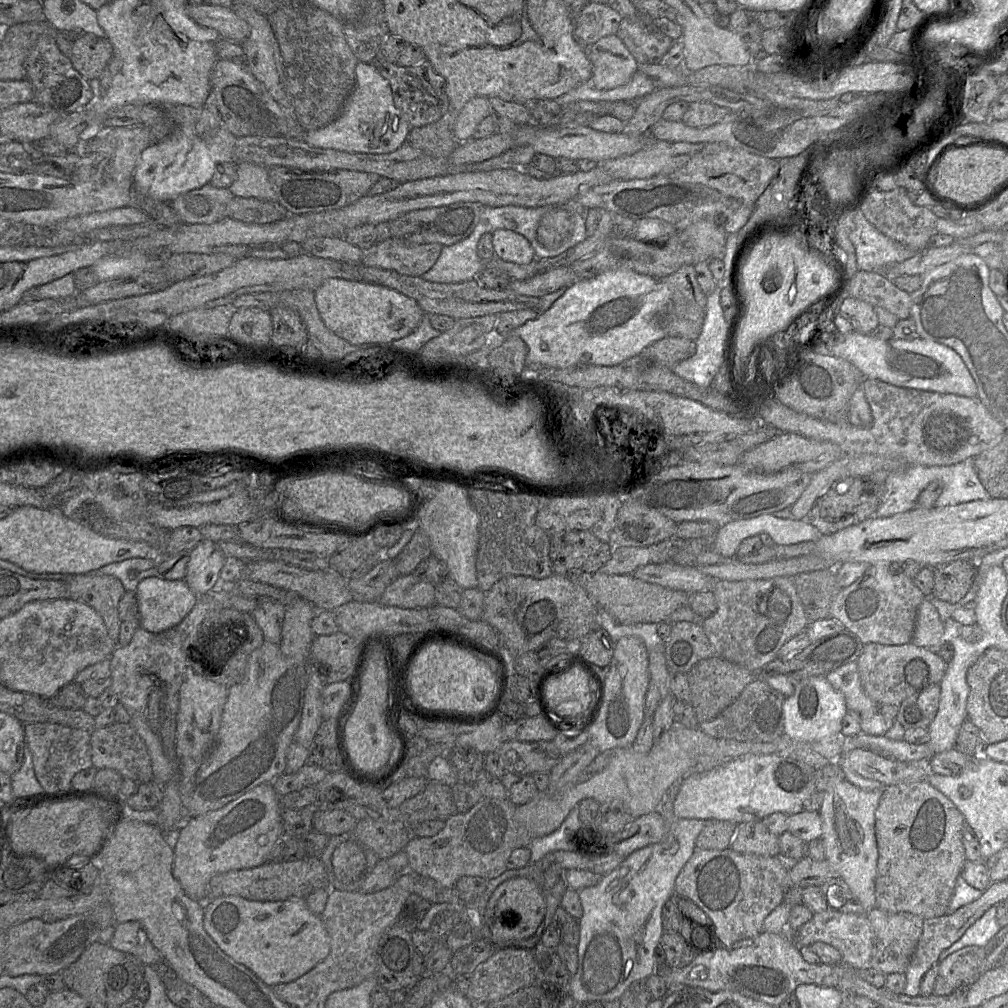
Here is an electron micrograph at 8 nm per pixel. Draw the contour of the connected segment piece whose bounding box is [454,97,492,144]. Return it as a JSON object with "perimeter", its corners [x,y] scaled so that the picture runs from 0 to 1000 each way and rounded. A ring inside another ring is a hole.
{"perimeter":[[[473,96],[464,100],[456,110],[450,125],[450,136],[454,143],[466,139],[472,126],[487,113],[485,97]]]}

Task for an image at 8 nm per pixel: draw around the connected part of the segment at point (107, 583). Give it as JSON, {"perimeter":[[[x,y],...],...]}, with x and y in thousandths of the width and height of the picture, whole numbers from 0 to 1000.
{"perimeter":[[[74,570],[64,576],[68,594],[83,598],[101,613],[106,630],[116,641],[119,626],[117,599],[124,588],[118,574],[108,570]]]}

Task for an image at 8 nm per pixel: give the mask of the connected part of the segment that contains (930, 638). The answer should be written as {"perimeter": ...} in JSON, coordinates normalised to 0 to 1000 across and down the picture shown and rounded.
{"perimeter":[[[917,594],[911,602],[904,638],[929,648],[938,635],[940,635],[940,626],[938,617],[933,613],[928,601]]]}

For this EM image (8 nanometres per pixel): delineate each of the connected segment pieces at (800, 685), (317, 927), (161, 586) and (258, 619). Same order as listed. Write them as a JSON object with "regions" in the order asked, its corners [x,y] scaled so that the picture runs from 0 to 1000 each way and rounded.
{"regions":[[[[818,671],[792,676],[787,689],[779,692],[776,704],[778,729],[798,737],[834,729],[835,714],[841,705],[837,690],[823,680]]],[[[221,889],[201,896],[202,922],[216,939],[235,955],[248,961],[264,977],[290,974],[320,953],[327,945],[327,930],[317,911],[305,899],[303,892],[250,894],[238,889]]],[[[158,570],[140,575],[134,590],[139,622],[154,629],[177,620],[196,593],[183,574],[165,575]]],[[[260,594],[249,607],[254,619],[259,624],[263,636],[277,639],[283,600],[272,594]]]]}

